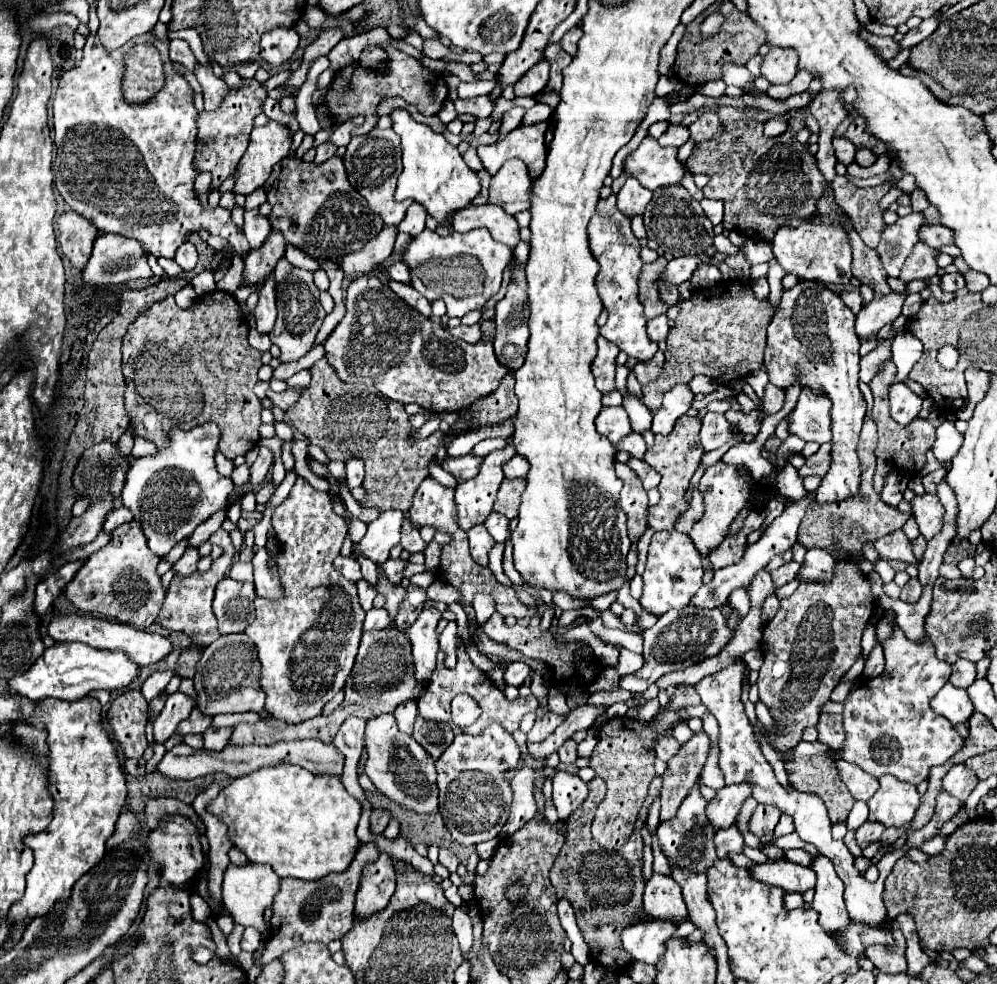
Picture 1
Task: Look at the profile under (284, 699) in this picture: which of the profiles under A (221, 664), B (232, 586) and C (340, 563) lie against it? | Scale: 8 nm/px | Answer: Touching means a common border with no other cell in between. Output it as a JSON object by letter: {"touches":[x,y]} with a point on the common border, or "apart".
{"A":{"touches":[259,669]},"B":{"touches":[255,615]},"C":{"touches":[340,572]}}

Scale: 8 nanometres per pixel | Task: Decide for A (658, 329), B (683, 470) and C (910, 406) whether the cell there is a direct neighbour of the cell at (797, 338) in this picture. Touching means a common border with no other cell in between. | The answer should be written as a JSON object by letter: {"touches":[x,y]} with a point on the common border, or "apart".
{"A":"apart","B":"apart","C":"apart"}

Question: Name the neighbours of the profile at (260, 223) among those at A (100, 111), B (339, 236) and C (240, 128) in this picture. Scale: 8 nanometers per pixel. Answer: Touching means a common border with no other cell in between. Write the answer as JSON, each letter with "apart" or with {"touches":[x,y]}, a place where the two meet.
{"A":{"touches":[245,239]},"B":{"touches":[269,223]},"C":"apart"}

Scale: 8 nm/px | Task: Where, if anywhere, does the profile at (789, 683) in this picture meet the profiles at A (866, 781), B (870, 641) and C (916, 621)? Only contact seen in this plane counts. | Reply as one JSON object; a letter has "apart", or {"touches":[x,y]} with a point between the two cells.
{"A":"apart","B":{"touches":[861,638]},"C":{"touches":[872,591]}}

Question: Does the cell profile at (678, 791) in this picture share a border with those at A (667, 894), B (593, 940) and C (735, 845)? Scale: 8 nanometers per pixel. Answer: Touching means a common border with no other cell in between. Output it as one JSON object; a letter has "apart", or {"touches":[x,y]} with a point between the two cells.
{"A":"apart","B":{"touches":[661,787]},"C":"apart"}

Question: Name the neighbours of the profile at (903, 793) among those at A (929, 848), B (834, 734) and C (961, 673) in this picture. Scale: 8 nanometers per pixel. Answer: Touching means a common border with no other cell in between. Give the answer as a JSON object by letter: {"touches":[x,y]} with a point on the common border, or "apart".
{"A":"apart","B":"apart","C":"apart"}

